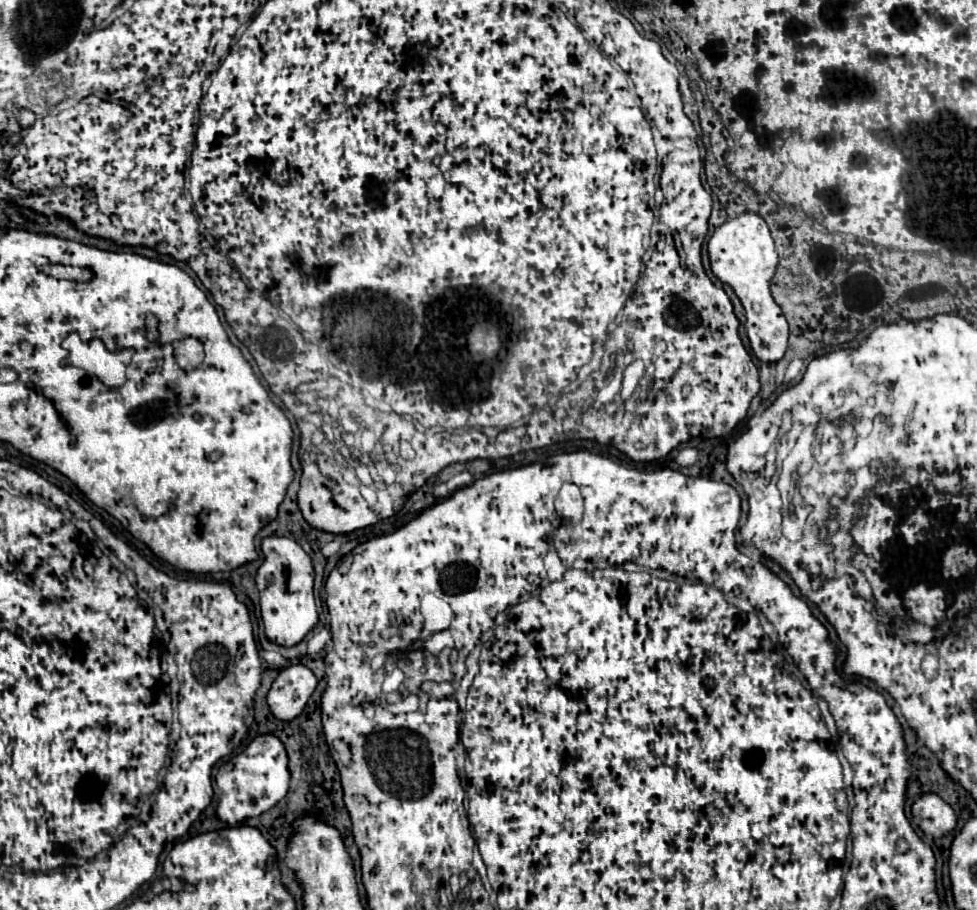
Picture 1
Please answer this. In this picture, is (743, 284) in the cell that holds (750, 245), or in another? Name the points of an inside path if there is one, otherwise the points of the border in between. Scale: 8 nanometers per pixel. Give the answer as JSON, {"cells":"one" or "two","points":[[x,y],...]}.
{"cells":"one","points":[[751,265]]}

